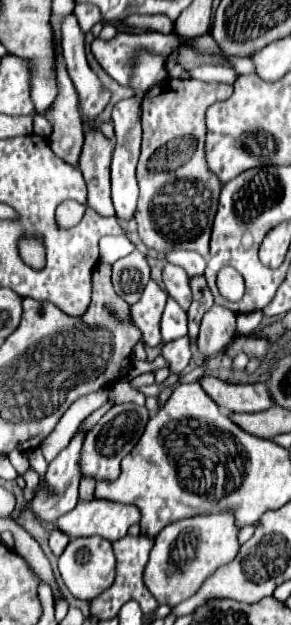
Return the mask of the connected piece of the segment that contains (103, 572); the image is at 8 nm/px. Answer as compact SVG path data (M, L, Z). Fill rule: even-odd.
M87 536L87 538L71 540L65 552L59 556L59 572L65 586L75 598L91 602L101 592L105 592L115 578L115 556L113 556L111 542L101 536L91 536L91 538Z

